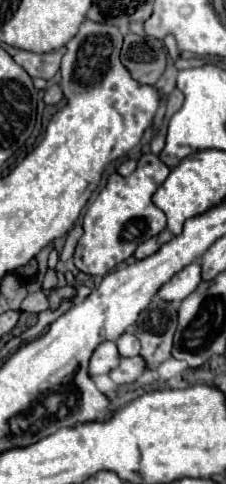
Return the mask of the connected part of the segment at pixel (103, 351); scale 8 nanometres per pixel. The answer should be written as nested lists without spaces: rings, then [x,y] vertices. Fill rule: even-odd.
[[[103,342],[93,352],[93,358],[89,362],[89,372],[91,372],[91,376],[109,374],[119,362],[121,362],[121,356],[119,356],[117,344],[115,342]]]

